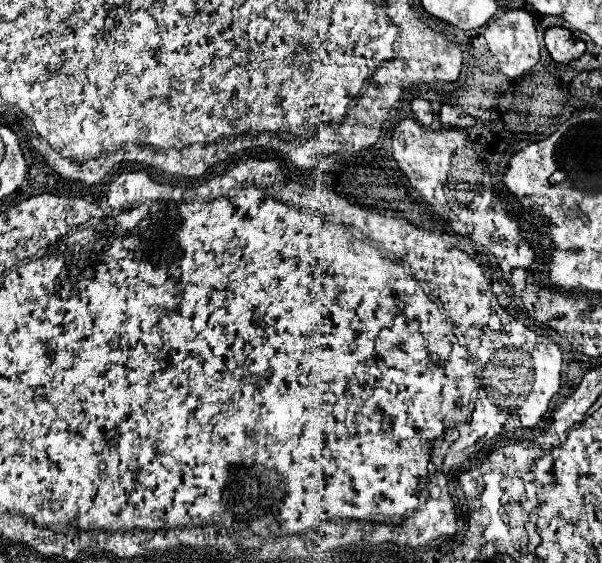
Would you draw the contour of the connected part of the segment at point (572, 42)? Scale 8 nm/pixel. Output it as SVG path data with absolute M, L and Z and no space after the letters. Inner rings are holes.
M549 27L545 31L545 45L547 45L547 51L551 53L551 57L557 61L557 63L569 63L573 59L579 59L583 53L585 53L585 41L583 39L577 39L569 29L565 27Z

